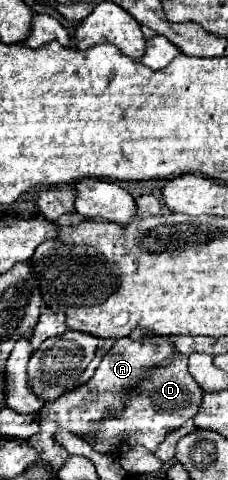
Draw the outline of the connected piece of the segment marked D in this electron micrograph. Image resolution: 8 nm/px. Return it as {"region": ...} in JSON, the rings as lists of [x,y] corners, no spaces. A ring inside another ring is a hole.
{"region":[[[188,356],[174,358],[172,362],[168,362],[168,366],[160,366],[160,370],[152,374],[150,384],[144,382],[144,386],[140,386],[140,390],[132,394],[120,418],[108,418],[108,422],[104,422],[104,426],[98,428],[96,442],[92,442],[92,446],[102,454],[128,452],[138,444],[154,452],[168,432],[172,432],[174,428],[182,426],[182,422],[198,414],[202,396],[204,396],[204,390],[196,384],[192,374],[188,372]]]}

